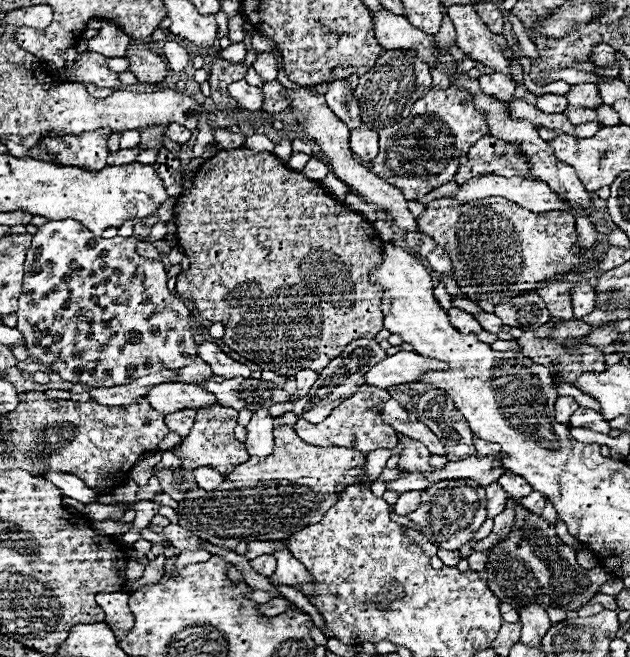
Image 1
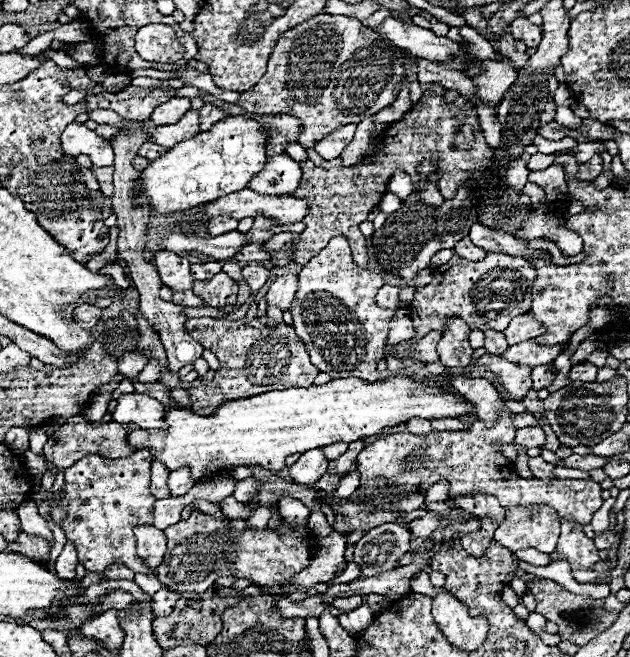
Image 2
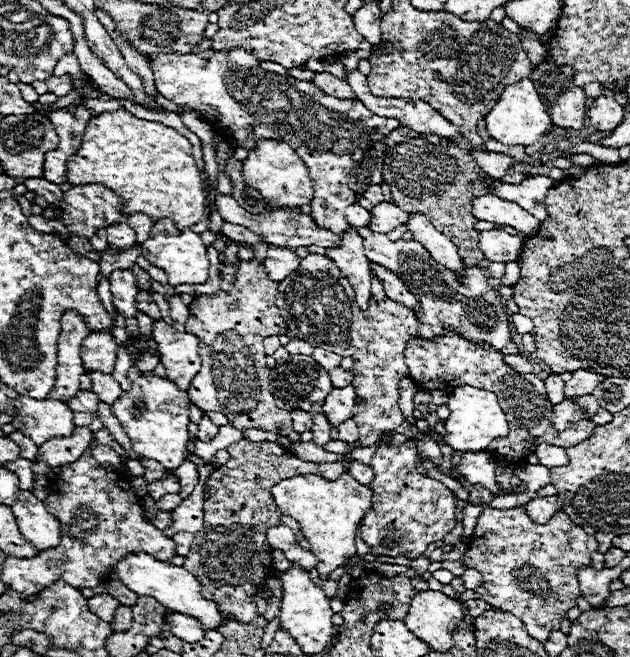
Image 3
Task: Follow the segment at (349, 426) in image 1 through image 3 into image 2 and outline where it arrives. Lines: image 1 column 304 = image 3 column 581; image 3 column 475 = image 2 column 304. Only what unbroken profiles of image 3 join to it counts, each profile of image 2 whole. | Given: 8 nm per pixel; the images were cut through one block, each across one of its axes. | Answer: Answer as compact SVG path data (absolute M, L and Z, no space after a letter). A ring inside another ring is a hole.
M254 316L254 320L248 324L244 318L188 318L184 326L196 342L212 350L220 360L218 374L212 382L186 390L190 396L190 408L200 414L210 414L214 406L232 398L250 398L252 394L288 386L312 386L316 374L320 374L320 370L316 370L316 366L310 362L304 342L296 336L294 328L282 320L276 322L268 316Z

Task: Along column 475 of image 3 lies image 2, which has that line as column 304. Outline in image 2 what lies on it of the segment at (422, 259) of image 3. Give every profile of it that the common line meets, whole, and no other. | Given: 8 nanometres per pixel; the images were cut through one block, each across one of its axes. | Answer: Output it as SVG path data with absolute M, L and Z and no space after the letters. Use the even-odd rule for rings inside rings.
M336 236L328 242L324 250L320 250L298 274L298 292L292 300L290 312L294 316L294 330L304 340L310 352L310 360L316 362L320 372L328 372L332 378L364 378L366 382L380 380L376 364L384 356L384 346L390 332L390 322L396 310L380 308L376 304L376 294L384 286L384 278L378 272L362 270L352 262L350 246L344 236Z

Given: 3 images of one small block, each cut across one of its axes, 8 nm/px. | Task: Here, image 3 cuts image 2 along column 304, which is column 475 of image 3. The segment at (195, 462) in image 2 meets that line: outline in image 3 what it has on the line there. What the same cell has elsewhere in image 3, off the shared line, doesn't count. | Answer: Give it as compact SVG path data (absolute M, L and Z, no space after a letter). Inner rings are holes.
M458 386L450 392L448 410L450 416L444 422L446 426L444 440L452 450L486 450L494 438L508 436L506 414L502 412L496 394L490 390L482 390L474 386Z

